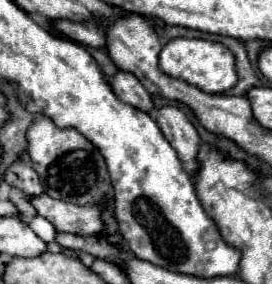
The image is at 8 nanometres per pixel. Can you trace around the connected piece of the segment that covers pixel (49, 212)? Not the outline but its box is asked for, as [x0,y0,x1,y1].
[28,193,104,237]

